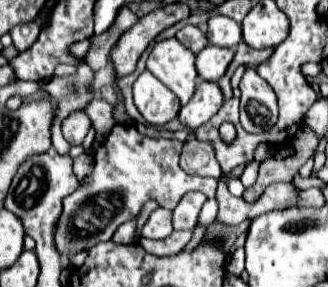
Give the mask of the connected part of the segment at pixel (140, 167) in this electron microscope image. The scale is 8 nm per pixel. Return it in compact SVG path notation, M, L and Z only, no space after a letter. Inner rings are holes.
M115 124L107 140L95 152L95 168L83 178L79 188L63 198L63 212L55 224L53 242L57 252L71 260L75 254L93 248L99 242L113 238L115 230L139 214L149 198L155 198L159 206L173 210L187 192L203 192L207 198L215 196L217 180L189 176L179 166L183 142L149 138L137 132L135 126Z

